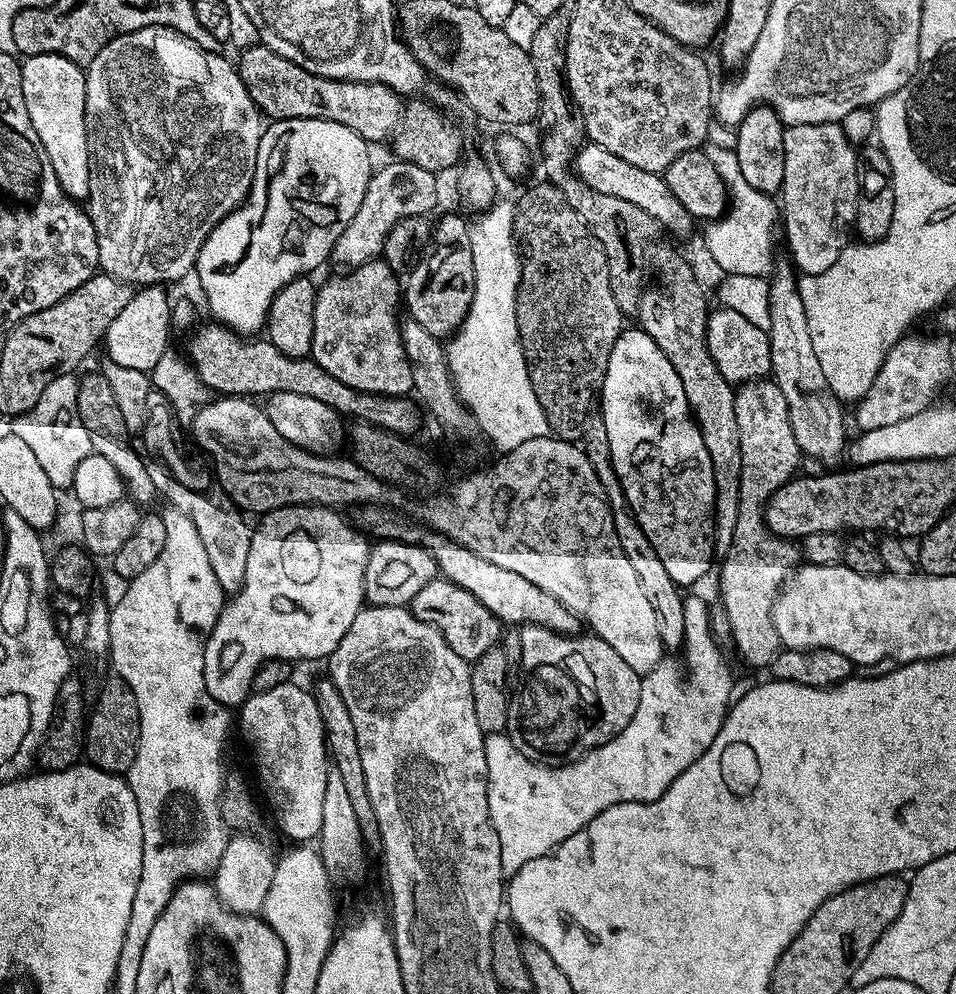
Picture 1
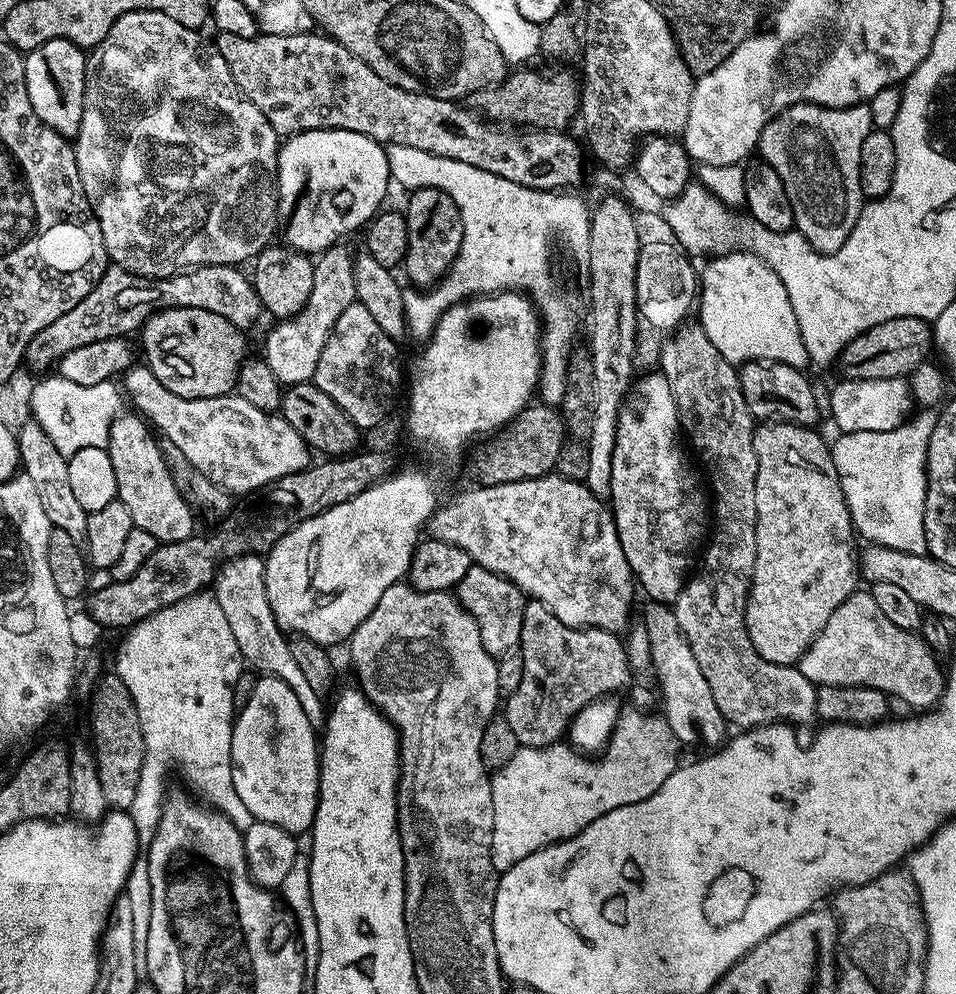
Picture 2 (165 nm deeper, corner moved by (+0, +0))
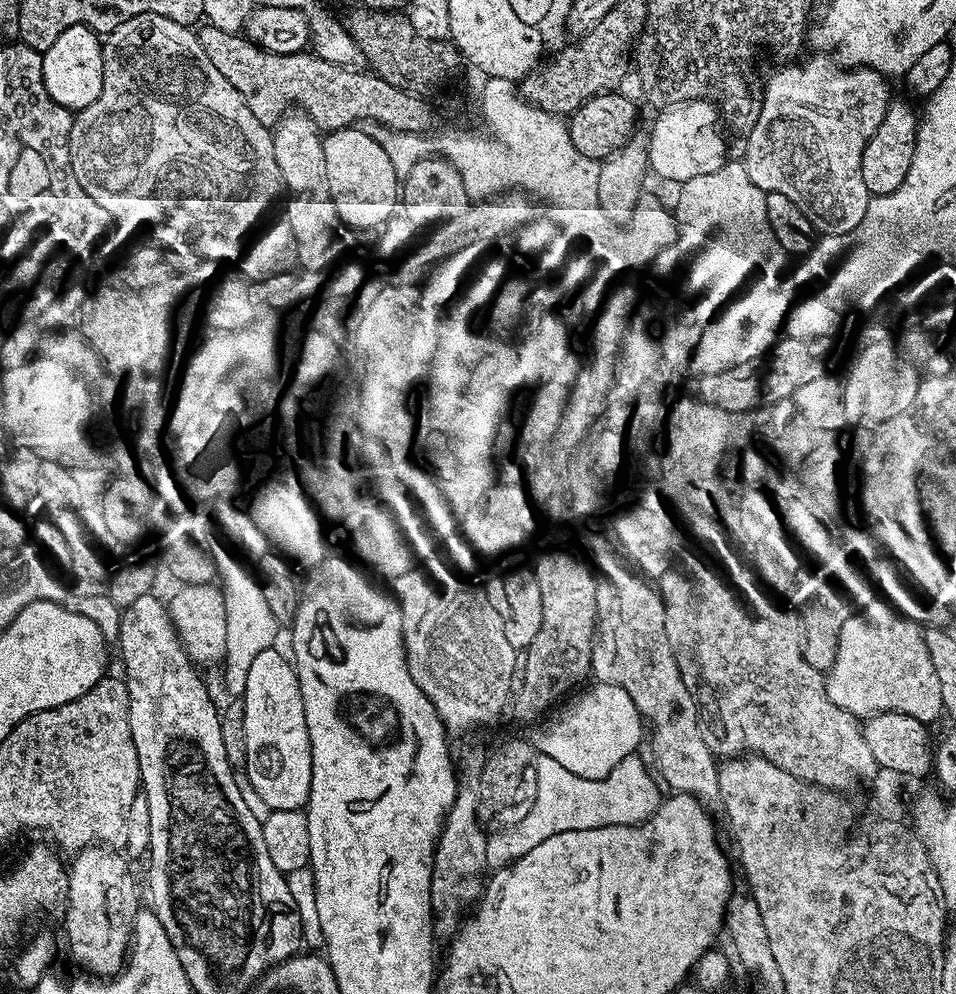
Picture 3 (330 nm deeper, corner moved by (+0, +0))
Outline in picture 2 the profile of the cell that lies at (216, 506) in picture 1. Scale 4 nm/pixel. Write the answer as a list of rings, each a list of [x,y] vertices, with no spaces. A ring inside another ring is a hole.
[[[248,551],[223,561],[216,569],[214,595],[218,606],[222,606],[226,623],[234,633],[234,642],[238,642],[240,658],[245,665],[251,666],[257,673],[271,674],[286,682],[286,686],[294,690],[298,702],[302,702],[302,711],[306,718],[310,718],[310,726],[317,730],[323,729],[326,719],[325,701],[312,689],[306,674],[302,674],[302,669],[296,665],[294,654],[290,654],[289,637],[278,626],[274,612],[270,610],[264,582],[264,556]]]

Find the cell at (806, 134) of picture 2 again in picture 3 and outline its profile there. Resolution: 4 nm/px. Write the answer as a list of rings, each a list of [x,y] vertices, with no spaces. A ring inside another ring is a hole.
[[[812,56],[801,64],[788,64],[763,81],[764,97],[760,99],[758,122],[754,122],[746,137],[748,145],[744,148],[742,163],[754,186],[766,194],[786,194],[786,198],[806,214],[813,233],[845,236],[862,222],[862,214],[866,214],[870,197],[866,182],[862,182],[862,150],[866,150],[866,142],[874,138],[874,130],[882,126],[894,92],[888,89],[889,77],[881,72],[873,68],[847,69],[828,56]]]

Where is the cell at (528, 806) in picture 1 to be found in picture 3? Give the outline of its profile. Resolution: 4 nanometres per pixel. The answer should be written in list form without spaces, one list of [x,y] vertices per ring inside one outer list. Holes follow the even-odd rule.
[[[633,754],[622,758],[622,762],[618,762],[618,766],[614,766],[614,770],[610,770],[610,774],[606,774],[606,778],[583,780],[570,774],[570,770],[562,770],[562,766],[558,766],[558,762],[554,762],[554,758],[537,755],[534,760],[536,797],[533,798],[528,813],[513,828],[504,828],[501,832],[491,833],[488,836],[486,862],[489,869],[499,870],[508,867],[518,858],[522,858],[522,854],[530,854],[530,850],[534,850],[534,846],[538,846],[538,842],[546,842],[546,838],[551,838],[554,834],[562,834],[566,830],[594,830],[602,827],[631,826],[649,820],[660,809],[662,803],[661,785],[650,768],[650,773],[648,773],[647,766],[638,757],[639,755]]]

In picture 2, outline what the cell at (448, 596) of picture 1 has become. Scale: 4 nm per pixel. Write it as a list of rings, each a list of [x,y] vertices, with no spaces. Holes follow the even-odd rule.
[[[473,564],[462,582],[454,590],[456,600],[478,622],[478,630],[482,634],[482,646],[491,656],[503,658],[507,652],[515,653],[520,647],[520,635],[522,634],[522,614],[526,597],[524,592],[510,578],[502,574],[494,574],[494,570],[486,570],[486,566]]]

